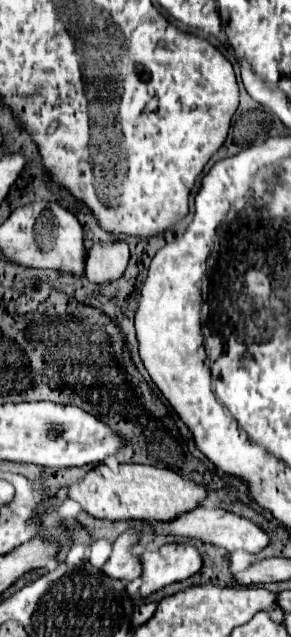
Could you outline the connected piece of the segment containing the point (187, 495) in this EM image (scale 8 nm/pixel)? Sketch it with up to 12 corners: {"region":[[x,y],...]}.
{"region":[[98,464],[66,498],[100,520],[172,520],[206,488],[168,468]]}

